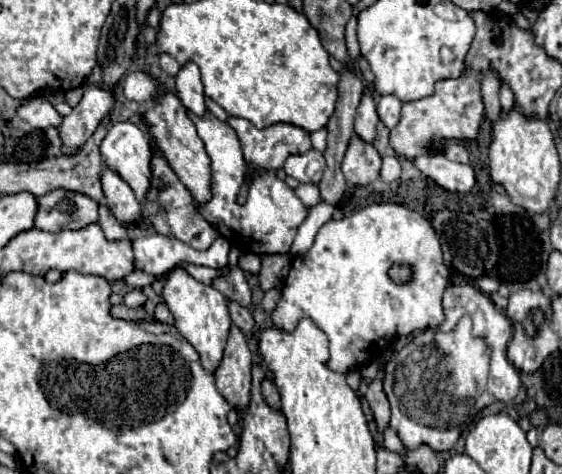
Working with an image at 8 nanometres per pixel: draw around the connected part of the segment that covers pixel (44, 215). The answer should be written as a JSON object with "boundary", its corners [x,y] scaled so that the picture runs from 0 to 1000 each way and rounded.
{"boundary":[[[94,399],[66,416],[62,479],[77,487],[144,483],[173,470],[173,424],[123,399]]]}

